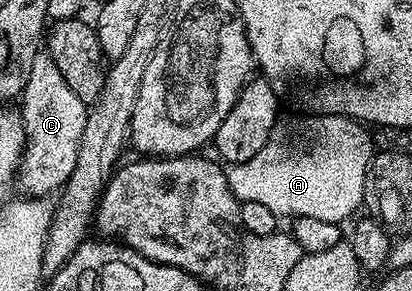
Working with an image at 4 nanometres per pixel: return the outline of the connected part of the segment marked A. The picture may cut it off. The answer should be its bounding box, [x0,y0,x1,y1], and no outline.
[227,116,373,223]

